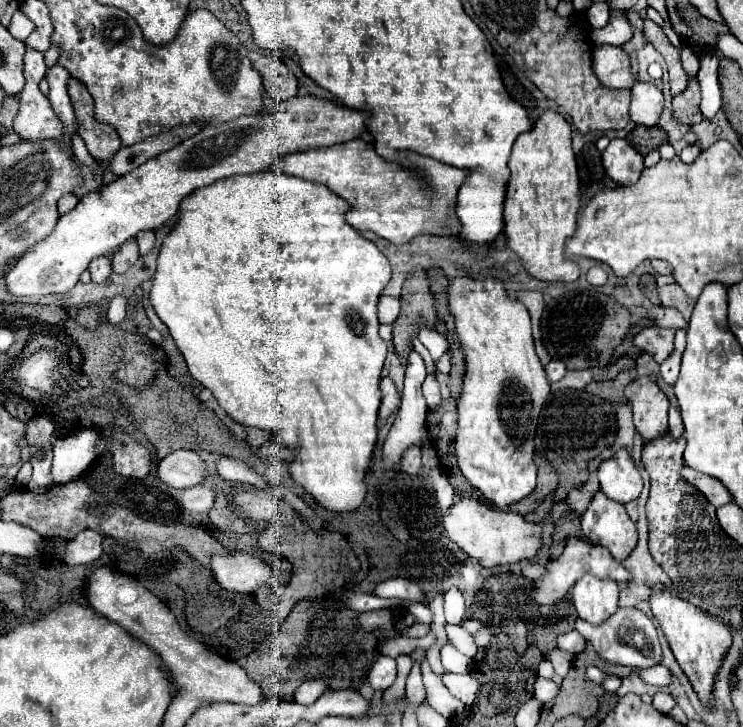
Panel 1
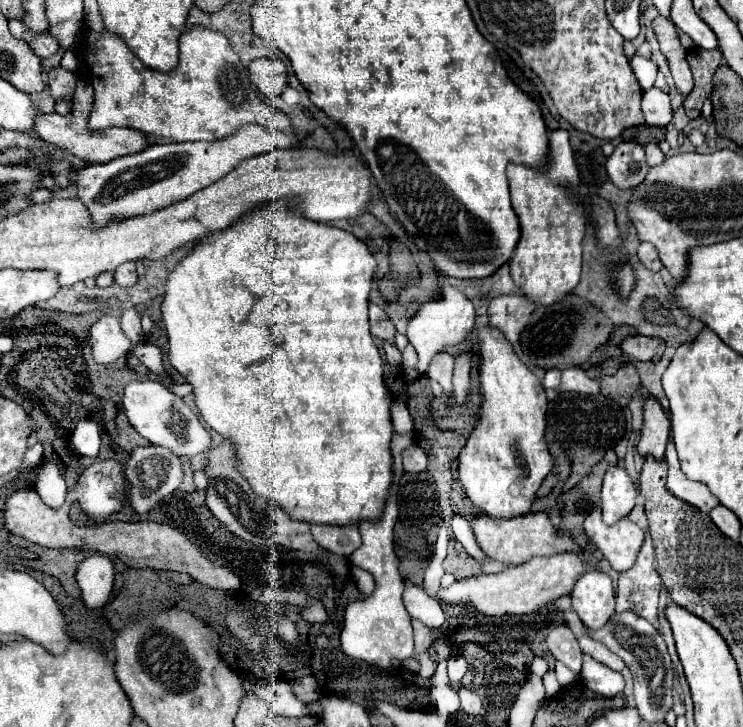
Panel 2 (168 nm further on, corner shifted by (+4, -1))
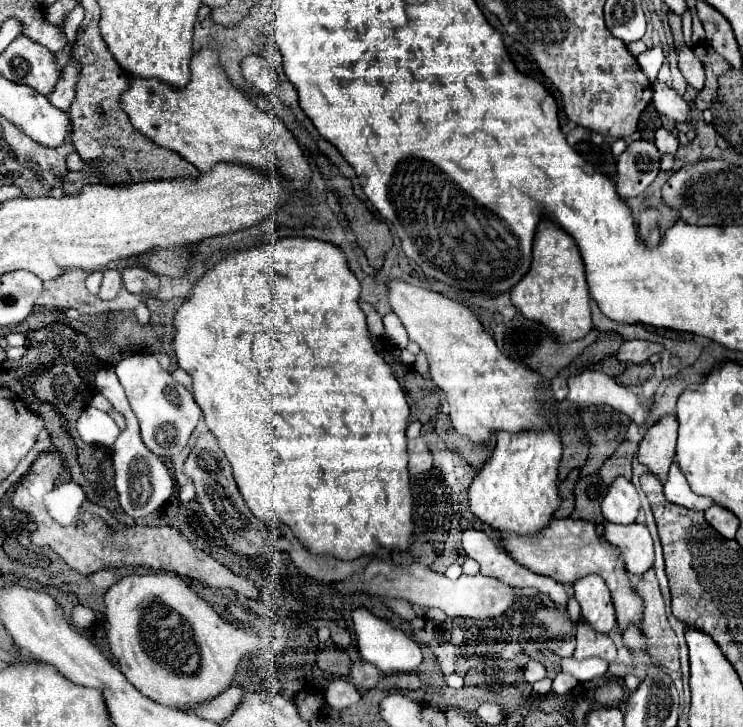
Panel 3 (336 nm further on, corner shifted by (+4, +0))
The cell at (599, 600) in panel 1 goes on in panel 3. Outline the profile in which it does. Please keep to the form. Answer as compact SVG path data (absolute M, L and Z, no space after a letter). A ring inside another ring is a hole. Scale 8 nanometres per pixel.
M586 575L574 583L574 595L578 591L578 603L582 607L582 617L600 633L610 633L616 625L614 605L610 591L600 575Z

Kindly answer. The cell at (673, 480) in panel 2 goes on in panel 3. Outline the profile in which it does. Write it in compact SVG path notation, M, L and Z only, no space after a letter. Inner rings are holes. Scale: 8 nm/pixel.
M674 461L670 471L668 471L668 477L666 477L666 483L664 483L664 495L670 503L674 505L680 505L680 507L686 507L686 509L700 509L700 511L706 511L708 507L714 505L712 499L708 497L700 497L696 495L690 487L688 487L688 481L686 477L682 475L678 463Z

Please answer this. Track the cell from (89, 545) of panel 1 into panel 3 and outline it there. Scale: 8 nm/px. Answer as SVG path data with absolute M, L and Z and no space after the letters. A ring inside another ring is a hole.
M76 605L72 611L72 621L74 621L76 629L88 629L96 621L96 617L94 617L92 609L88 609L84 605Z

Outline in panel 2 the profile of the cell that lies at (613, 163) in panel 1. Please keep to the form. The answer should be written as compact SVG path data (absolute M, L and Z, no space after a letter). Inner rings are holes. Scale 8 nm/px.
M620 142L614 154L606 162L610 180L620 190L636 188L648 174L650 166L646 162L644 146L638 142Z

